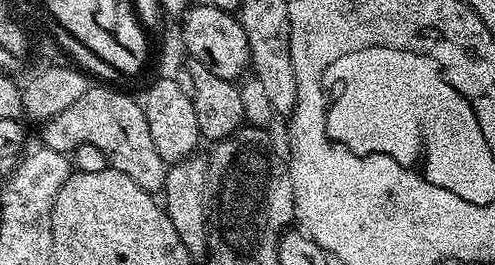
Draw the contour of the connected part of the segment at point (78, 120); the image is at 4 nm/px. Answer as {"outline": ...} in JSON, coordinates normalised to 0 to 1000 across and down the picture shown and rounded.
{"outline":[[[176,321],[170,362],[154,377],[129,423],[91,449],[83,464],[83,547],[113,574],[139,585],[166,543],[186,543],[210,574],[228,638],[251,649],[265,679],[275,679],[283,709],[317,736],[333,706],[339,615],[315,574],[307,543],[307,498],[299,498],[299,453],[287,415],[287,389],[275,366],[261,370],[238,340],[220,340],[214,325]]]}

